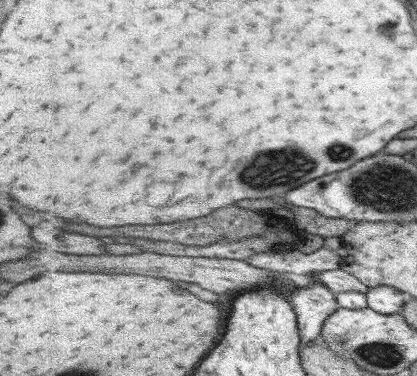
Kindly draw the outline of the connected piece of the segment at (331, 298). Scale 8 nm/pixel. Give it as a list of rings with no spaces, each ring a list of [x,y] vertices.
[[[316,276],[305,288],[293,292],[291,302],[298,312],[303,346],[321,336],[325,321],[341,307],[336,295]]]

